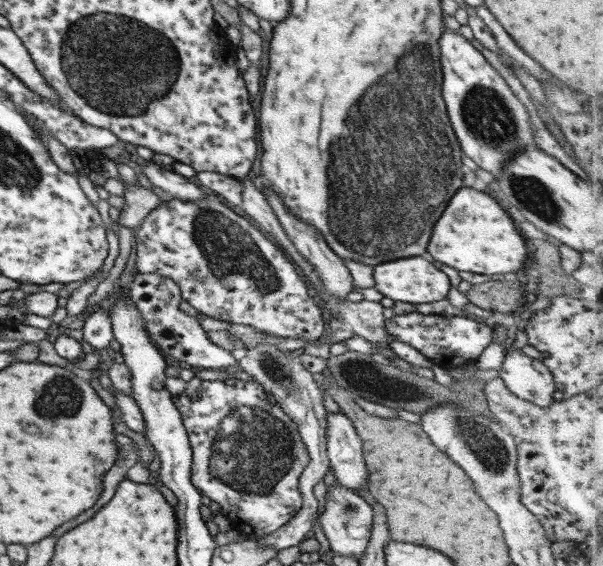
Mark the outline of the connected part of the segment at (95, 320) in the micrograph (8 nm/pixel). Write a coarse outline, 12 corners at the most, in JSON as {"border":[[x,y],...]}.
{"border":[[103,308],[85,320],[82,340],[88,350],[107,348],[114,338]]}

